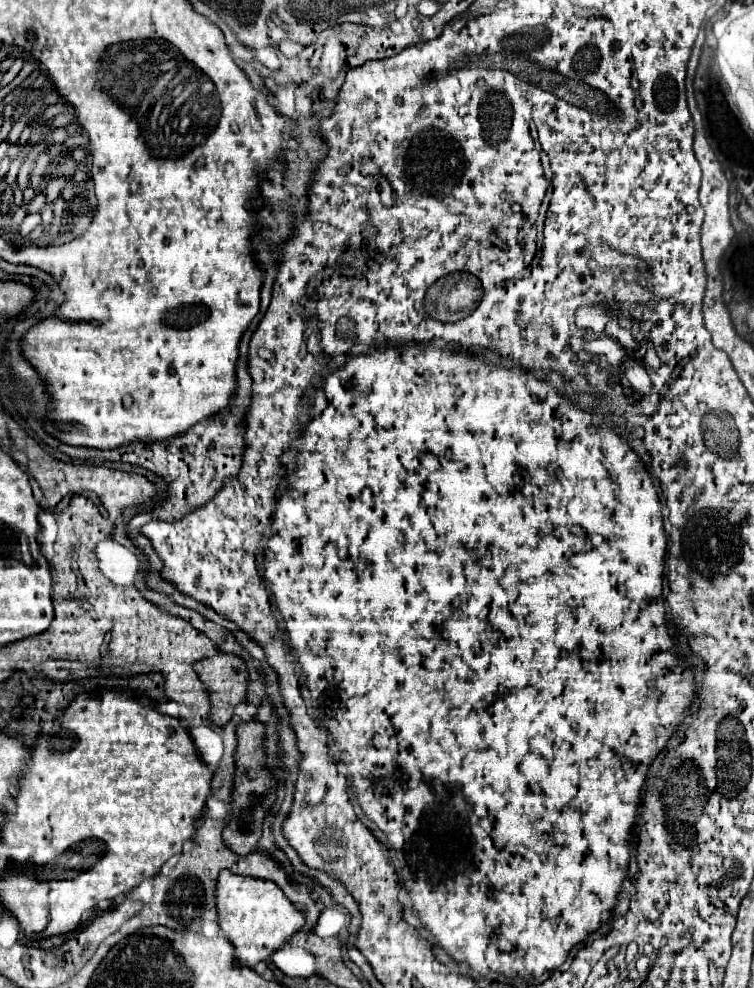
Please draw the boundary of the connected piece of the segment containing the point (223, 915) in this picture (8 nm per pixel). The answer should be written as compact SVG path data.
M222 871L216 879L214 907L218 911L218 925L226 939L234 945L234 963L242 967L254 967L258 961L268 961L270 955L304 925L304 915L298 911L276 883L260 881L254 877L234 875Z

